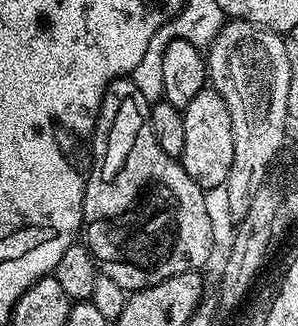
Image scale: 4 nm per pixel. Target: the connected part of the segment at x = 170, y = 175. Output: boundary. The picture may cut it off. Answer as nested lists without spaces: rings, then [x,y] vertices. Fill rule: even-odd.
[[[130,76],[119,77],[109,87],[103,96],[103,102],[99,108],[99,119],[95,123],[95,166],[88,172],[85,177],[83,186],[83,227],[82,236],[85,238],[85,244],[91,250],[92,257],[101,266],[101,273],[113,279],[117,286],[126,291],[144,289],[150,285],[161,283],[166,277],[172,277],[178,273],[190,273],[192,271],[202,270],[203,264],[211,257],[211,248],[215,245],[215,229],[211,226],[211,213],[207,210],[208,194],[190,175],[185,171],[182,160],[170,157],[165,151],[161,151],[161,143],[157,143],[157,135],[153,135],[151,126],[151,107],[152,102],[141,95],[137,83],[133,83]],[[127,221],[131,221],[131,234],[128,235],[127,241],[123,241],[123,228],[126,227]],[[143,261],[151,261],[151,269],[142,269]]]

